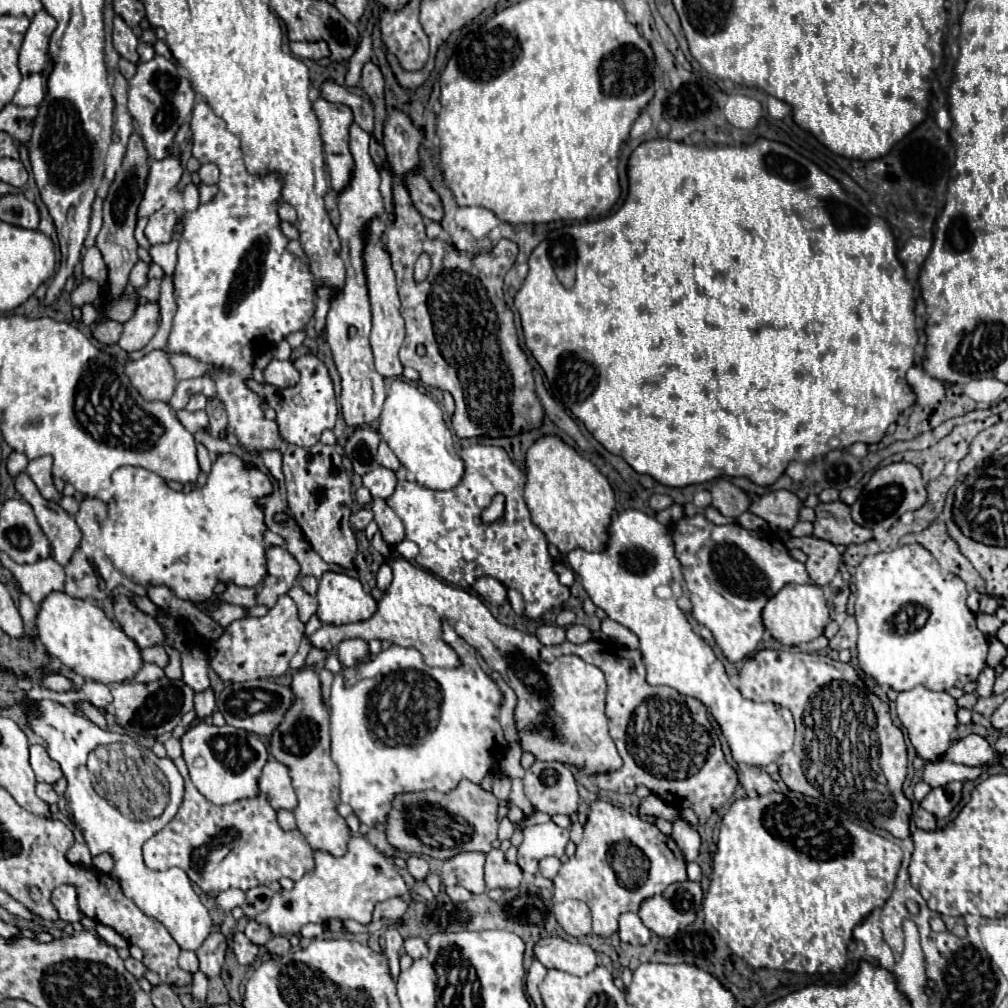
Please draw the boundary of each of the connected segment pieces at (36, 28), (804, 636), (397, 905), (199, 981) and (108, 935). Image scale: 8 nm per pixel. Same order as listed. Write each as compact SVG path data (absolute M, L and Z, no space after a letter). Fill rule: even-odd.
M40 10L32 16L30 28L20 48L22 76L44 72L44 68L48 66L48 40L54 28L56 28L56 20L46 10Z
M788 584L762 608L762 624L784 646L800 646L818 638L828 624L828 606L822 588L816 584Z
M390 898L384 902L378 902L374 912L372 912L372 922L380 920L380 918L388 918L388 920L396 920L404 914L404 910L408 910L408 904L402 898Z
M201 972L193 974L191 994L196 1001L205 1001L207 998L209 980Z
M96 924L96 932L98 932L98 936L100 936L106 944L110 944L110 946L114 946L114 948L128 948L128 942L126 942L116 930L112 930L110 926Z

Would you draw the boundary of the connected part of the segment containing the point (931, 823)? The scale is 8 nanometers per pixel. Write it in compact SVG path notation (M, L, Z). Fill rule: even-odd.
M918 808L914 812L914 822L922 830L936 830L936 818L930 812L926 812L924 808Z

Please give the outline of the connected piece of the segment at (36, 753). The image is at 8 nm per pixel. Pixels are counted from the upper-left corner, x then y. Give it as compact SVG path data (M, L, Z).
M32 744L32 746L30 746L30 766L32 766L38 782L54 784L58 778L62 778L60 764L54 762L54 760L48 756L48 752L46 752L44 746L38 746L38 744Z

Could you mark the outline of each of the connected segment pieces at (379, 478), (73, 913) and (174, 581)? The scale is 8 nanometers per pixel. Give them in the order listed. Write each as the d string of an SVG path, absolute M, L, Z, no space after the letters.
M376 466L368 474L364 474L362 482L372 492L372 496L380 496L380 498L390 498L394 488L396 488L394 472L384 468L384 466Z
M58 886L52 892L52 902L60 914L60 920L64 922L80 922L82 914L78 908L78 900L76 900L76 890L72 886Z
M222 454L212 464L212 472L204 488L194 492L170 492L166 482L150 470L122 466L112 476L114 502L108 504L108 518L100 527L96 544L127 578L142 586L166 584L172 592L190 602L206 602L218 580L238 586L256 586L264 574L264 514L256 500L272 492L272 482L258 468L246 470L244 462L234 454Z

